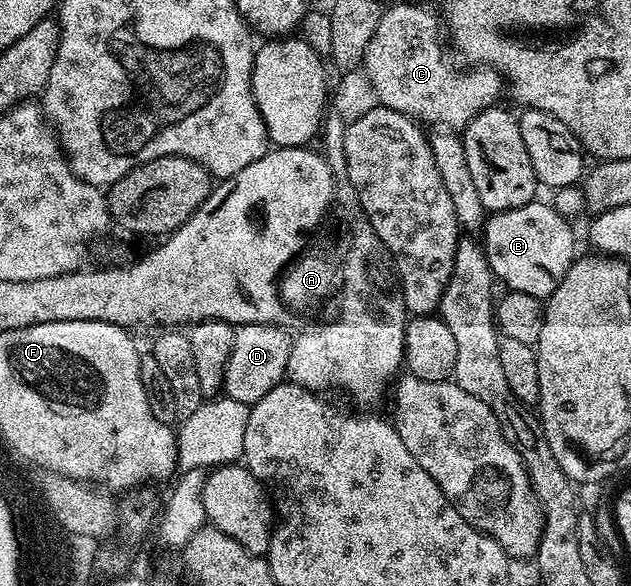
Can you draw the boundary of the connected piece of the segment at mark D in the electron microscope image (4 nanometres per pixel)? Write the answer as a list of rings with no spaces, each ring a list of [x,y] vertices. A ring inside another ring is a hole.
[[[266,323],[240,324],[236,328],[233,349],[223,374],[223,391],[231,400],[254,406],[261,397],[271,392],[287,375],[289,353],[293,339],[282,327]]]

